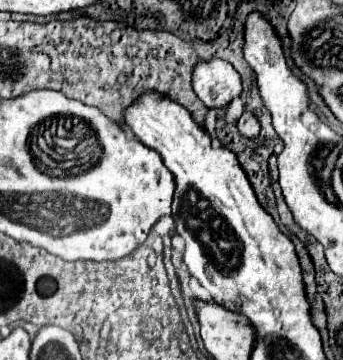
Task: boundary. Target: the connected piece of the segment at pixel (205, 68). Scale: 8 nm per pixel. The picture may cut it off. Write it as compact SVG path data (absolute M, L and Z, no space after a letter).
M222 59L198 63L194 69L194 91L208 109L220 109L240 97L242 81L238 71Z

